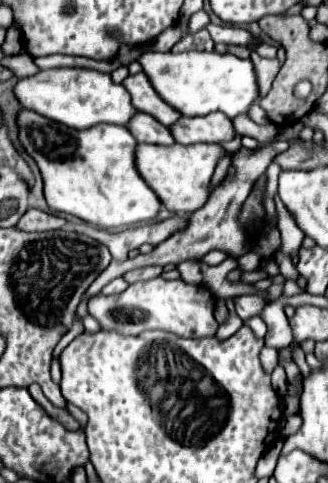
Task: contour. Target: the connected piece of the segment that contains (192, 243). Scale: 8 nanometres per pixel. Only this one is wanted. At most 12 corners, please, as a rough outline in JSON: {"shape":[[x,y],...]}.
{"shape":[[289,143],[241,147],[209,203],[151,253],[111,261],[85,291],[147,265],[179,265],[213,249],[249,251],[237,207]]}

